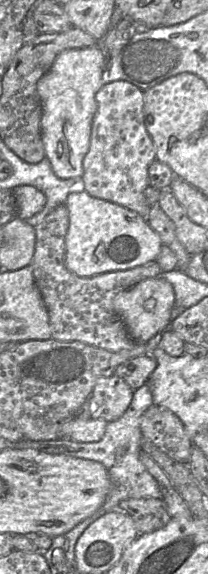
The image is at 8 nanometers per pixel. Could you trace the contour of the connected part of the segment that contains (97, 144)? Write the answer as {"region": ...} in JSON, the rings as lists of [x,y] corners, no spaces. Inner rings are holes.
{"region":[[[127,81],[104,82],[95,95],[95,101],[89,149],[82,163],[84,191],[146,218],[151,206],[143,192],[149,186],[148,167],[156,160],[156,153],[144,125],[143,91]]]}

